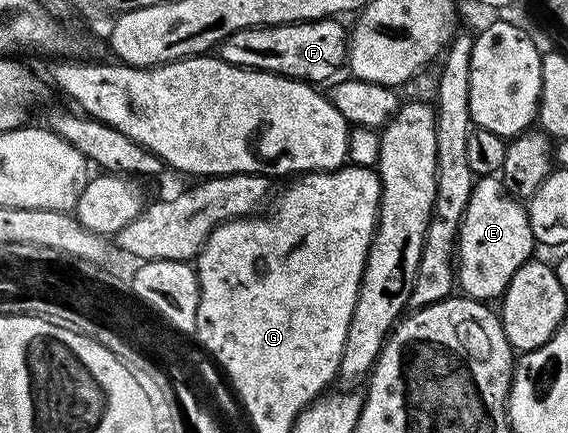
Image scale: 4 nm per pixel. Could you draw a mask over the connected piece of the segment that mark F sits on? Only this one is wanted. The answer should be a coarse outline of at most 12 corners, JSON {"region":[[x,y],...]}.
{"region":[[340,20],[235,31],[221,60],[328,82],[349,51]]}

